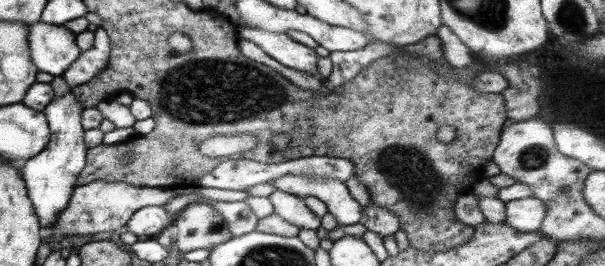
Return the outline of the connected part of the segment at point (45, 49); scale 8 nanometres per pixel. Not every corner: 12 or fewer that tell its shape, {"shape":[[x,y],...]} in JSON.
{"shape":[[29,24],[39,72],[62,76],[82,53],[64,25]]}

